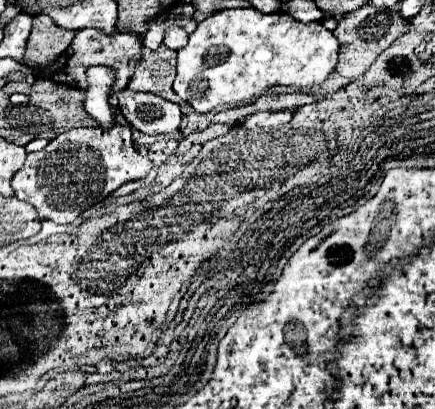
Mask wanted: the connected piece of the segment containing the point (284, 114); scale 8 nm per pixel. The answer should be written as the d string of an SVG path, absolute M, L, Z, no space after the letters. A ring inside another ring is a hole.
M280 110L280 112L258 112L254 116L248 116L242 126L252 130L252 128L272 128L284 122L290 122L294 116L294 110Z

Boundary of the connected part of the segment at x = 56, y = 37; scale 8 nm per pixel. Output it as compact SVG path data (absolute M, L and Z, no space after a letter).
M46 14L34 16L32 32L26 46L26 64L28 66L48 66L52 64L64 48L72 42L76 30L58 28L54 20Z

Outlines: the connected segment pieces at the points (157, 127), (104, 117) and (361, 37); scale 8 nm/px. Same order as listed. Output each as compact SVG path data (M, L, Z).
M120 90L118 94L120 114L132 128L144 134L168 134L180 126L180 106L172 104L156 94Z
M96 66L88 70L88 90L84 106L102 128L112 128L116 122L116 110L108 102L112 80L114 80L112 68Z
M372 4L356 10L356 12L350 12L346 14L336 30L334 30L334 36L338 38L338 44L340 44L340 58L338 58L338 64L336 64L336 72L354 80L354 78L360 78L370 66L372 62L396 40L400 38L406 30L408 30L410 22L400 18L398 12L392 12L392 10L380 10Z

